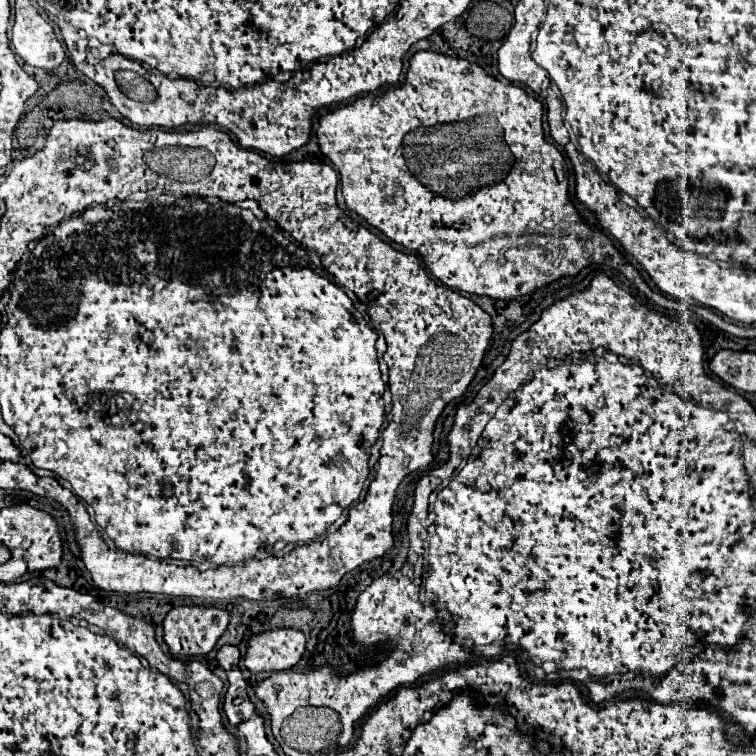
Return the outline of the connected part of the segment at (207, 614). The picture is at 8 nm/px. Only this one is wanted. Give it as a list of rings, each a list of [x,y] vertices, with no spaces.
[[[179,606],[169,610],[163,620],[165,642],[175,658],[189,658],[189,656],[203,656],[211,652],[219,636],[225,632],[229,624],[229,612],[219,608],[201,608],[201,606]]]

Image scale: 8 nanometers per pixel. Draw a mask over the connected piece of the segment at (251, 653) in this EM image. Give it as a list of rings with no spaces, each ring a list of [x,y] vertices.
[[[277,628],[249,640],[245,666],[251,672],[277,672],[295,666],[305,652],[305,634],[293,628]]]

